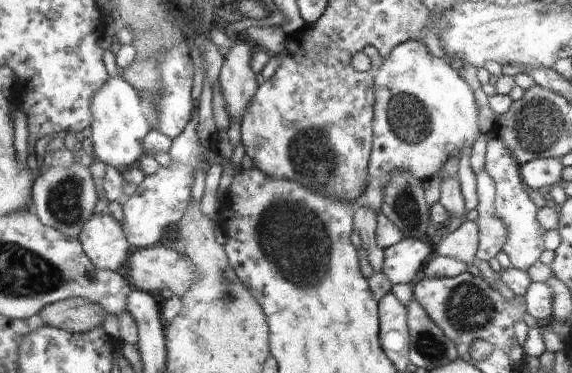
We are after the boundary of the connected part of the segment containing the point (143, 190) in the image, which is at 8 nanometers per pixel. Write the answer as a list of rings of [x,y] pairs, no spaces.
[[[198,113],[194,114],[185,130],[177,138],[173,139],[171,149],[168,151],[172,158],[169,167],[160,166],[152,175],[147,175],[138,183],[136,192],[122,203],[124,212],[123,228],[126,231],[127,240],[136,249],[153,247],[159,244],[161,236],[166,234],[170,227],[175,227],[181,222],[192,200],[191,186],[193,184],[193,172],[197,166],[201,166],[201,146],[199,136],[195,132],[198,123]]]

